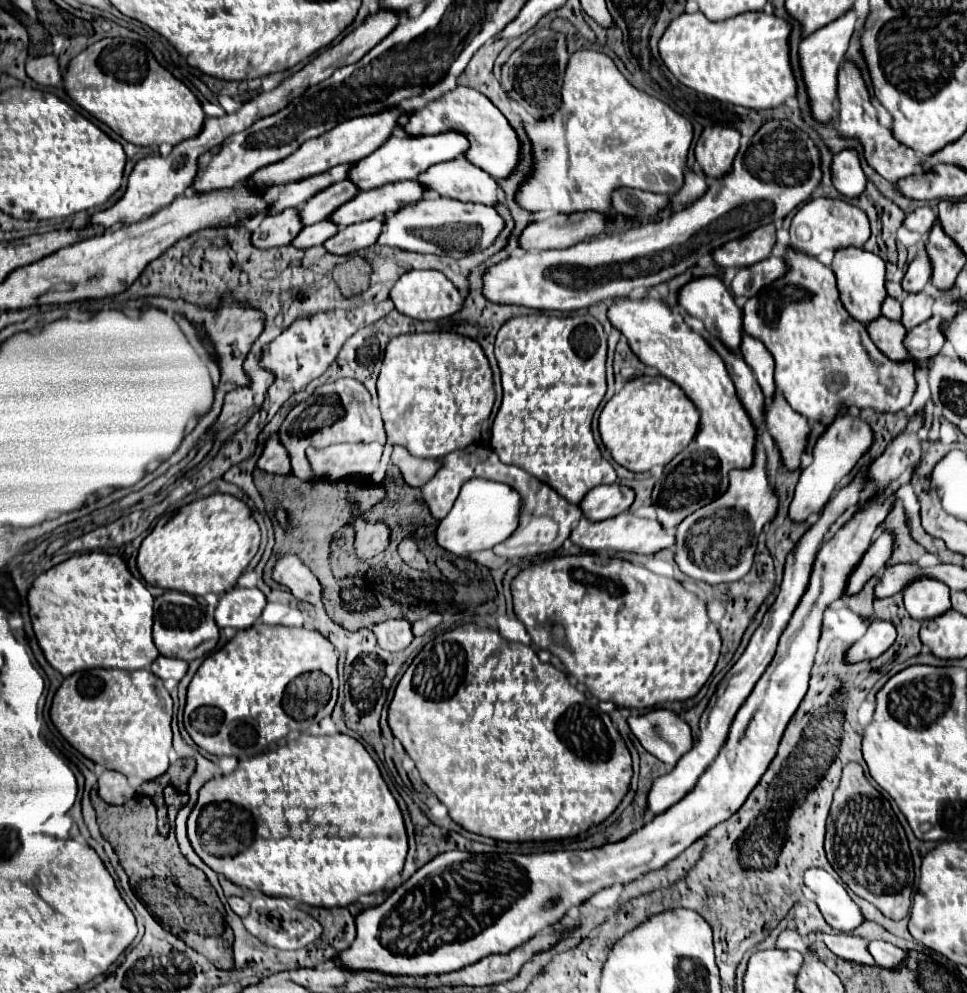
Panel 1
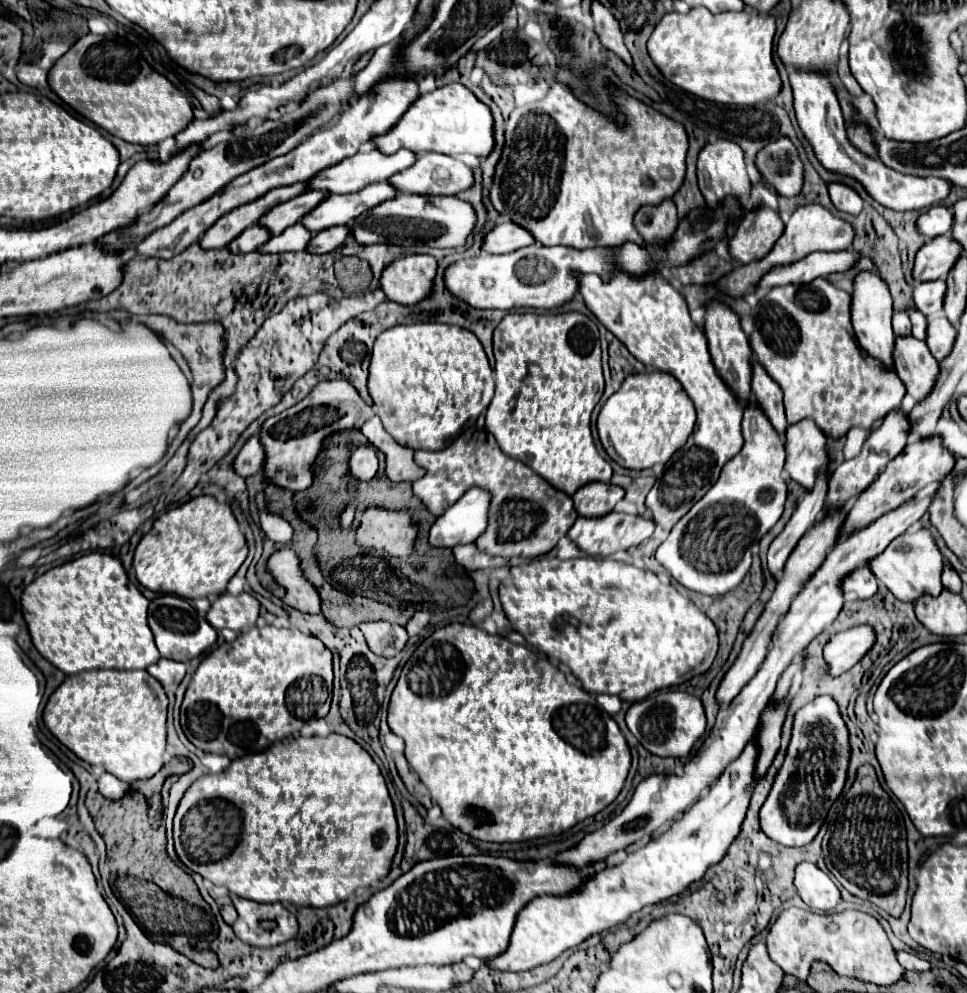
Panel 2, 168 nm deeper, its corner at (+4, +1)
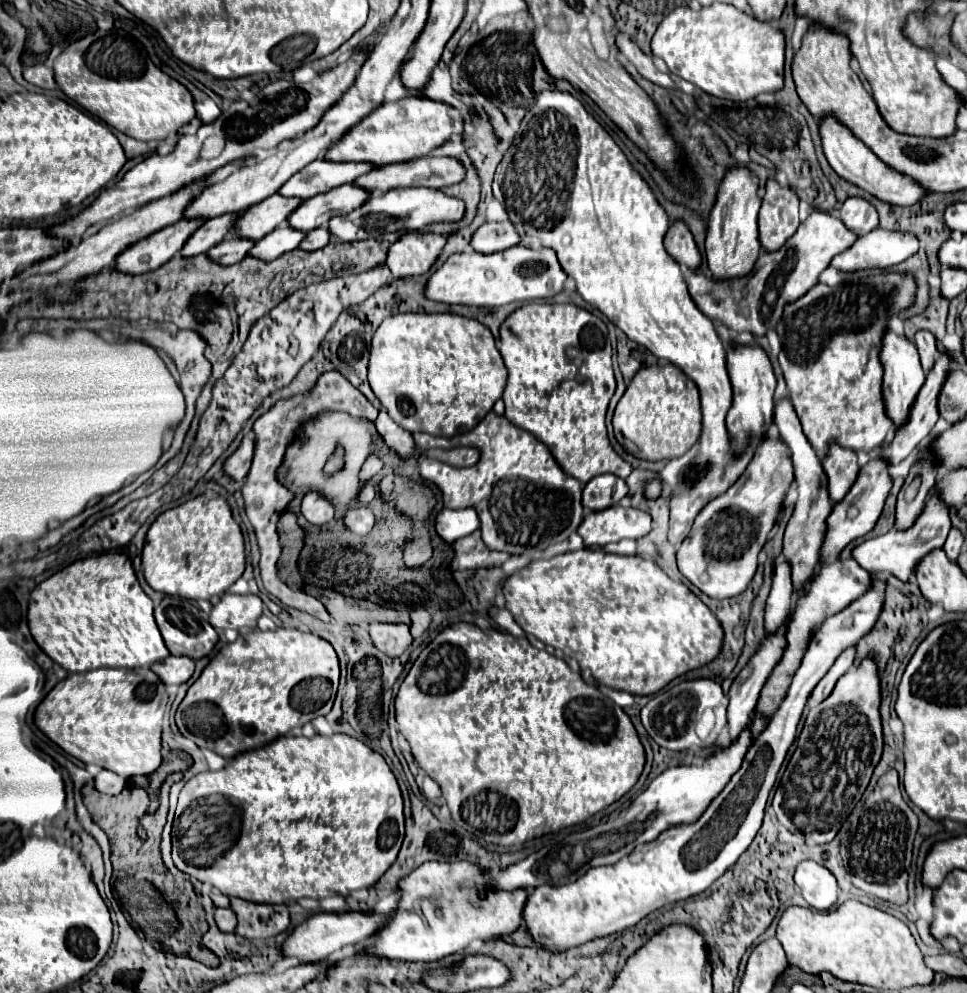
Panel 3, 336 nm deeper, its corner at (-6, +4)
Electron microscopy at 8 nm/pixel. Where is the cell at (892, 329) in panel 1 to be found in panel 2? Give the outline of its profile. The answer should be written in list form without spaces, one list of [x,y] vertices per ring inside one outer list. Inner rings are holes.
[[[913,335],[897,337],[893,343],[893,361],[907,393],[915,401],[921,401],[937,377],[937,361],[931,357],[927,345]]]

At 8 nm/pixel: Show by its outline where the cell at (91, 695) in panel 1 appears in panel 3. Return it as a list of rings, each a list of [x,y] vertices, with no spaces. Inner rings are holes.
[[[101,668],[85,674],[71,674],[61,680],[37,706],[35,726],[59,748],[85,764],[97,764],[101,770],[95,776],[95,790],[103,794],[119,794],[125,788],[125,778],[151,774],[161,766],[161,722],[165,714],[167,692],[163,682],[149,668]]]

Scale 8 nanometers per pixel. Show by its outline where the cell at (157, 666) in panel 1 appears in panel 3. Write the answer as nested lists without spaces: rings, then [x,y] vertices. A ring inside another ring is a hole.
[[[169,656],[161,662],[151,664],[151,670],[155,670],[155,674],[159,674],[161,682],[165,686],[179,686],[183,682],[187,682],[193,674],[195,662],[191,658],[183,658],[183,656]]]

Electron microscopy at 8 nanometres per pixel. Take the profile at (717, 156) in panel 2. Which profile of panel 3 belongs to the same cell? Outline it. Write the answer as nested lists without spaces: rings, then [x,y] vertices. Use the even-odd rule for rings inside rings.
[[[731,168],[719,186],[705,240],[705,258],[713,280],[733,280],[751,274],[755,260],[761,254],[761,242],[757,232],[757,212],[761,206],[761,198],[757,194],[757,188],[759,180],[747,168]]]

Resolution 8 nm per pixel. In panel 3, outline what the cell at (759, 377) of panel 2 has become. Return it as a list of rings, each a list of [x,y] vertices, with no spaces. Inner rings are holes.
[[[783,400],[775,406],[775,424],[785,440],[785,444],[789,446],[791,452],[791,462],[793,462],[793,470],[795,470],[795,482],[797,482],[797,502],[795,502],[795,510],[793,516],[787,522],[785,528],[785,538],[783,538],[783,556],[787,560],[787,564],[791,566],[791,580],[793,580],[793,588],[795,590],[803,590],[807,586],[807,582],[813,578],[815,568],[819,566],[821,560],[821,546],[827,534],[827,516],[833,510],[833,504],[829,500],[827,494],[827,476],[823,474],[823,464],[821,458],[815,454],[813,446],[807,442],[799,418],[795,414],[795,408],[791,406],[789,400]]]

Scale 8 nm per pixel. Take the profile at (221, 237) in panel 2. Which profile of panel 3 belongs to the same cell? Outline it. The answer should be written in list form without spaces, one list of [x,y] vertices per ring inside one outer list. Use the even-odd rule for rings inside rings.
[[[223,214],[223,216],[203,222],[203,226],[199,226],[199,230],[195,230],[191,234],[191,238],[185,242],[181,256],[191,258],[195,254],[203,254],[203,252],[211,250],[231,232],[235,220],[237,220],[237,214]]]

